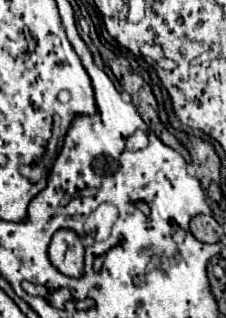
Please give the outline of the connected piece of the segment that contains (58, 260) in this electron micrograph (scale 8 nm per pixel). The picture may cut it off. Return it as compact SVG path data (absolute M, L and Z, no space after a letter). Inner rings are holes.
M60 229L54 233L48 245L48 257L52 265L70 277L80 277L84 269L84 245L78 233L72 229Z

